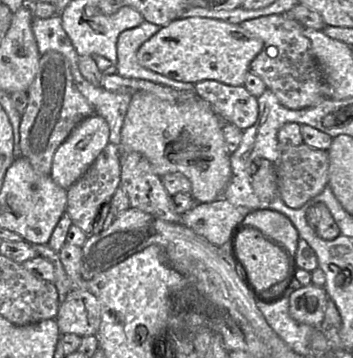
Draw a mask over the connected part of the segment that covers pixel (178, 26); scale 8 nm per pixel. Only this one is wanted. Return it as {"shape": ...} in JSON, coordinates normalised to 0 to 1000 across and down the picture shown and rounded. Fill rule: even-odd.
{"shape":[[[535,47],[499,53],[456,75],[388,145],[391,176],[487,223],[555,235],[606,223],[652,240],[686,240],[708,179],[745,140],[745,117],[674,67],[626,56]]]}

